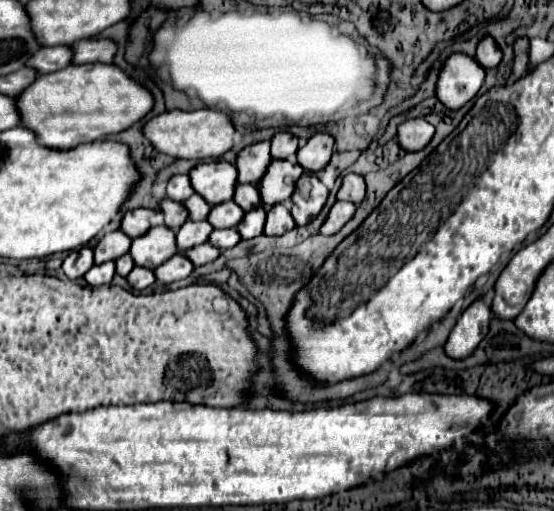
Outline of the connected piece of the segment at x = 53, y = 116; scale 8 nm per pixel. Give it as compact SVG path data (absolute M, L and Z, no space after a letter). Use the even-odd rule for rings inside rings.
M90 63L70 65L62 71L38 75L38 79L16 97L22 125L32 129L38 143L50 149L74 149L80 143L104 139L128 129L152 109L152 95L116 65Z

